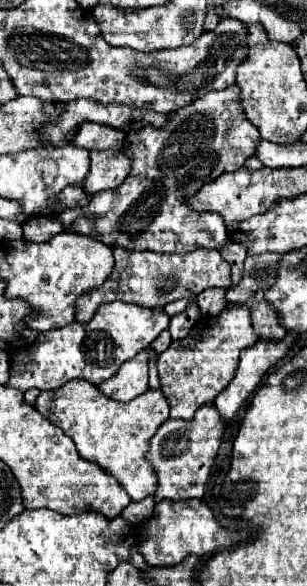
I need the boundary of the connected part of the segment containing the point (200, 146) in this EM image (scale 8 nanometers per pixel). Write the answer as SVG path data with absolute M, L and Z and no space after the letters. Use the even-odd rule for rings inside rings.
M231 85L223 91L211 91L205 97L195 99L187 107L171 113L169 125L163 127L163 131L155 127L143 127L143 131L133 131L131 135L127 135L127 143L123 147L123 153L131 159L131 173L127 175L127 179L115 189L95 193L87 207L67 209L57 215L57 219L67 231L89 235L109 247L123 247L127 251L157 251L177 255L185 255L199 247L223 251L229 241L223 217L219 213L195 211L189 205L189 197L193 197L205 183L211 183L215 173L241 169L245 159L251 157L251 151L255 151L255 139L259 139L259 131L255 131L255 127L251 127L251 123L243 119L243 111L239 111L239 89ZM203 165L209 167L209 173L205 177L193 179L195 169Z

